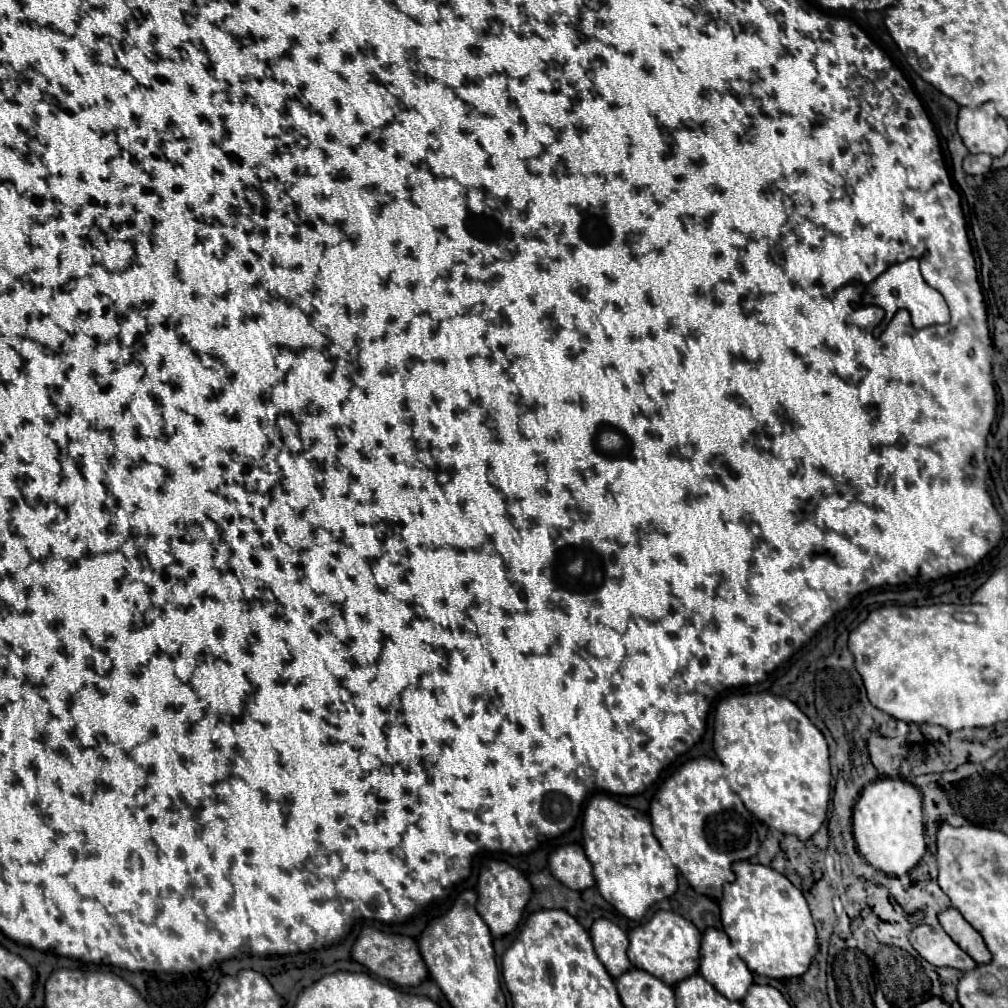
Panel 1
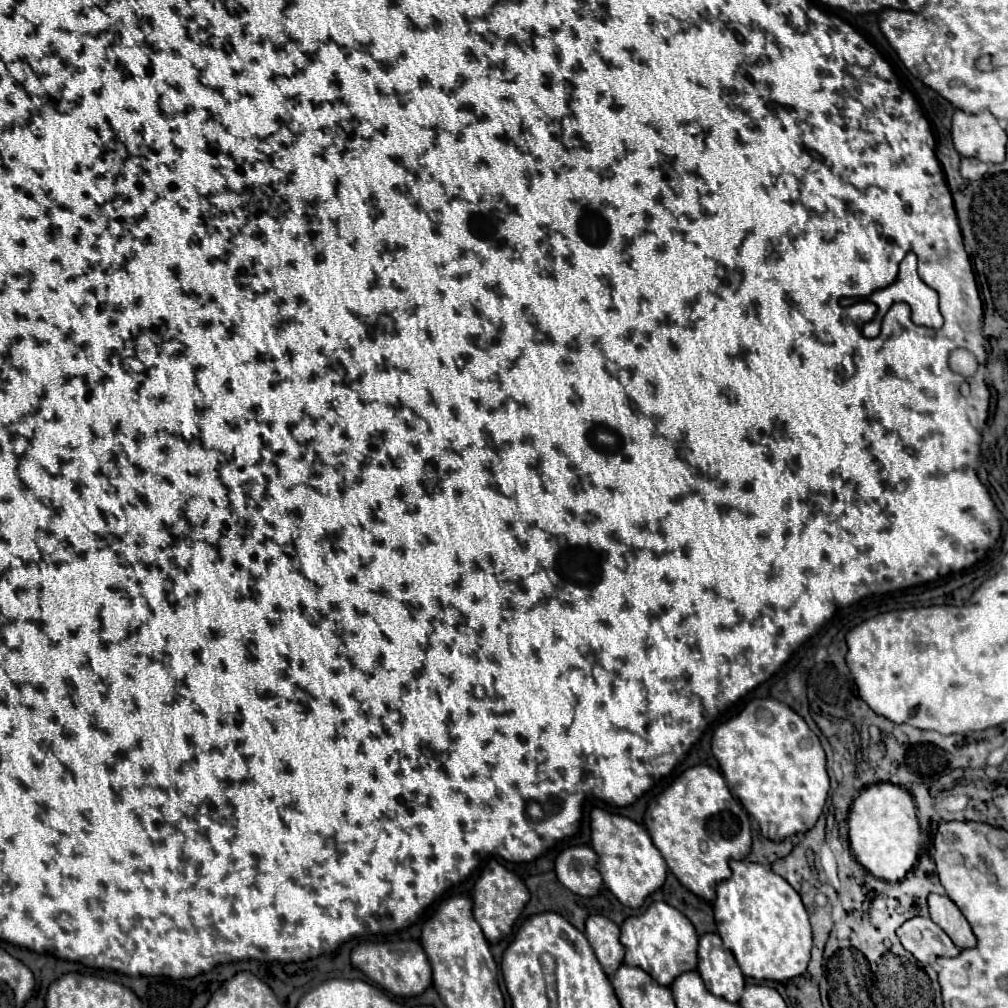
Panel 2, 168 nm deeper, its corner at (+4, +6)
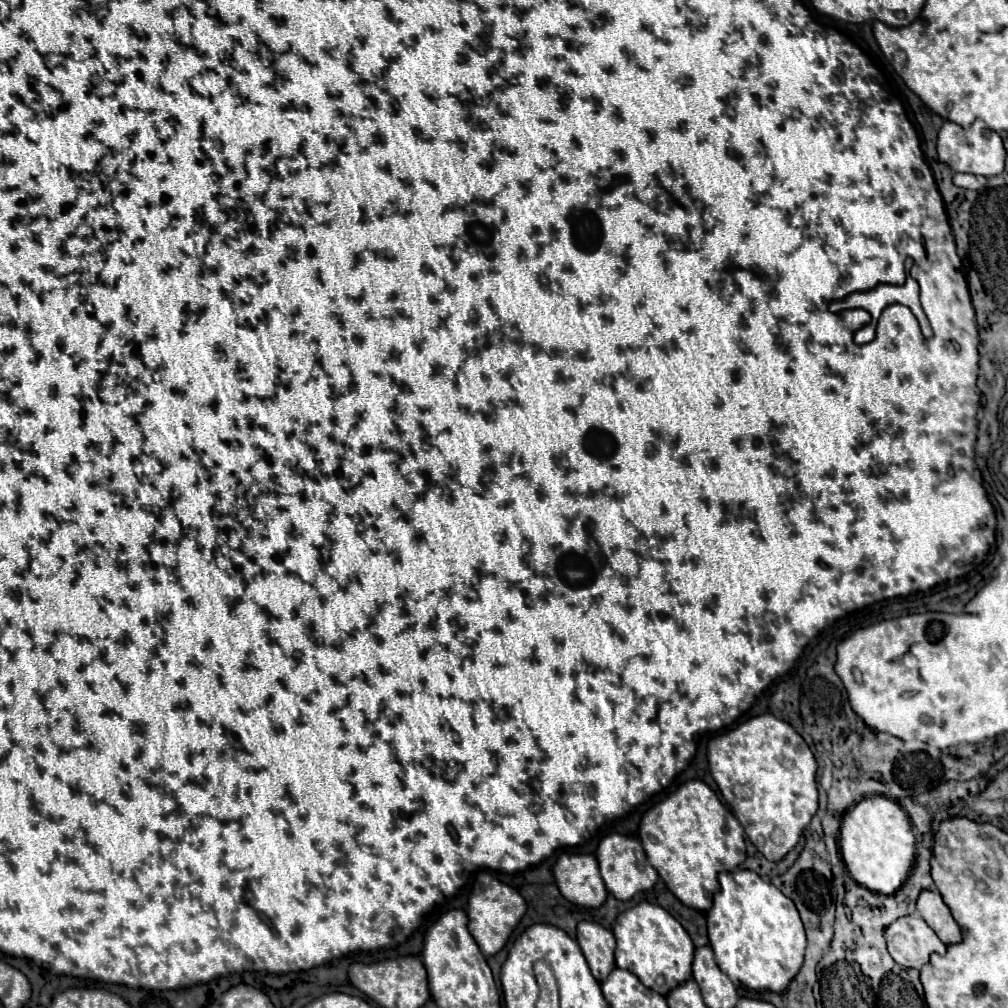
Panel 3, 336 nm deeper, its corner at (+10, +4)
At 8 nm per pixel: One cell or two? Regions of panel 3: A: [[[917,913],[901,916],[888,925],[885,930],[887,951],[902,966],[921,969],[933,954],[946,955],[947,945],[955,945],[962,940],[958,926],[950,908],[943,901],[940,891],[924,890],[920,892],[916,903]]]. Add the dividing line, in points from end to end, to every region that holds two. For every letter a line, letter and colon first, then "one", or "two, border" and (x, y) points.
A: two, border (918, 912), (923, 921), (946, 945)

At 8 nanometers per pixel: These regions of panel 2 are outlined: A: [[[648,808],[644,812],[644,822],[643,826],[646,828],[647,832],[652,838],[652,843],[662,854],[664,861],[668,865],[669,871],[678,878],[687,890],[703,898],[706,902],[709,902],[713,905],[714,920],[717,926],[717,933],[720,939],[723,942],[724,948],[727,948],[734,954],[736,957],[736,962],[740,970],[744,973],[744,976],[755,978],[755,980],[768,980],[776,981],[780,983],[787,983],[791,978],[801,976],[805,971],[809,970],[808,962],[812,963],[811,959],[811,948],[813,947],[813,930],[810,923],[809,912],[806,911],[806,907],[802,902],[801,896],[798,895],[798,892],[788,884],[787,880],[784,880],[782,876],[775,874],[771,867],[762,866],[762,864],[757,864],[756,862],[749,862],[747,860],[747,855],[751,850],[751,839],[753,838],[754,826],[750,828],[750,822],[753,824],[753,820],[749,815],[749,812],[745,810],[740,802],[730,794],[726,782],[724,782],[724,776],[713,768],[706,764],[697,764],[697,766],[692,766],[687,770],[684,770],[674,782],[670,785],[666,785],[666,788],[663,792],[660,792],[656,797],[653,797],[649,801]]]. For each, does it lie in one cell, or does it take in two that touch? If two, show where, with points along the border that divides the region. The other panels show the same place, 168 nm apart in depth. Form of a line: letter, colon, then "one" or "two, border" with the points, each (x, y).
A: two, border (746, 859), (732, 858), (728, 862), (730, 875), (717, 884), (712, 904)

